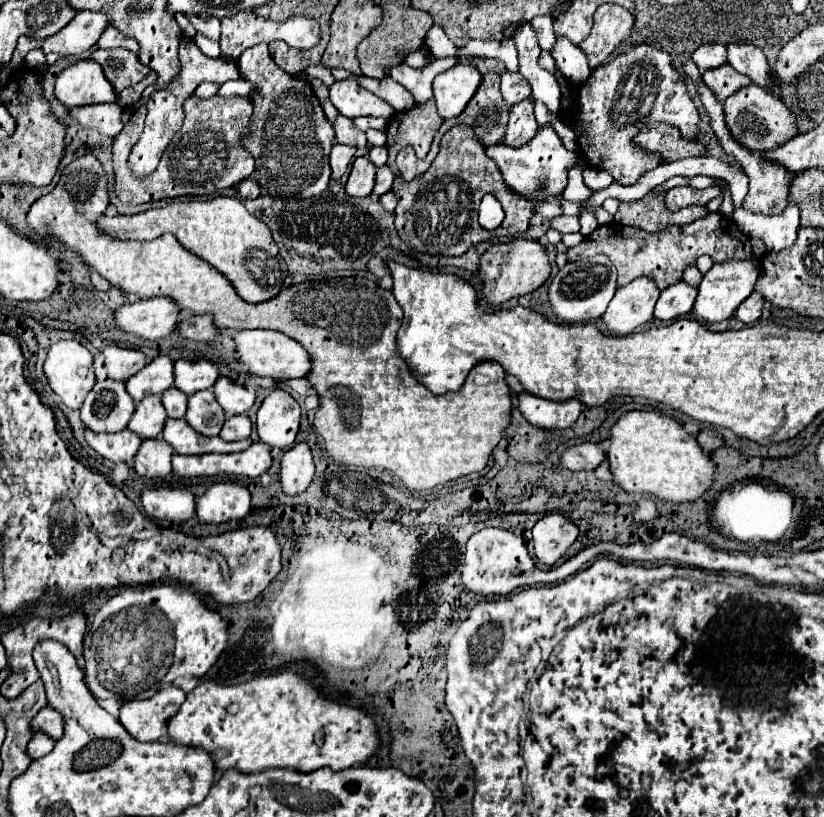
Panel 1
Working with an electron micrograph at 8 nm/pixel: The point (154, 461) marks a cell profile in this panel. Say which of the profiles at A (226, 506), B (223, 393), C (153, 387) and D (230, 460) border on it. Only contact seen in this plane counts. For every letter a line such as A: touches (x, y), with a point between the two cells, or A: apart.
A: apart
B: apart
C: apart
D: touches (171, 463)

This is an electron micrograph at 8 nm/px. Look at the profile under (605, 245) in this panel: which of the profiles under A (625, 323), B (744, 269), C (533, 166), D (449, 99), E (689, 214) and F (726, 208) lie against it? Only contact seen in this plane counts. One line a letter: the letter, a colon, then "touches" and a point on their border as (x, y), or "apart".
A: touches (641, 276)
B: touches (733, 260)
C: apart
D: apart
E: touches (661, 228)
F: touches (724, 215)

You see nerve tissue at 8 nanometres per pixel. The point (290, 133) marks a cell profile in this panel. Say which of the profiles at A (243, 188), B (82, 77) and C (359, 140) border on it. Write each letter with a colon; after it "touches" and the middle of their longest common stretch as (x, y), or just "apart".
A: touches (257, 183)
B: apart
C: touches (334, 132)

